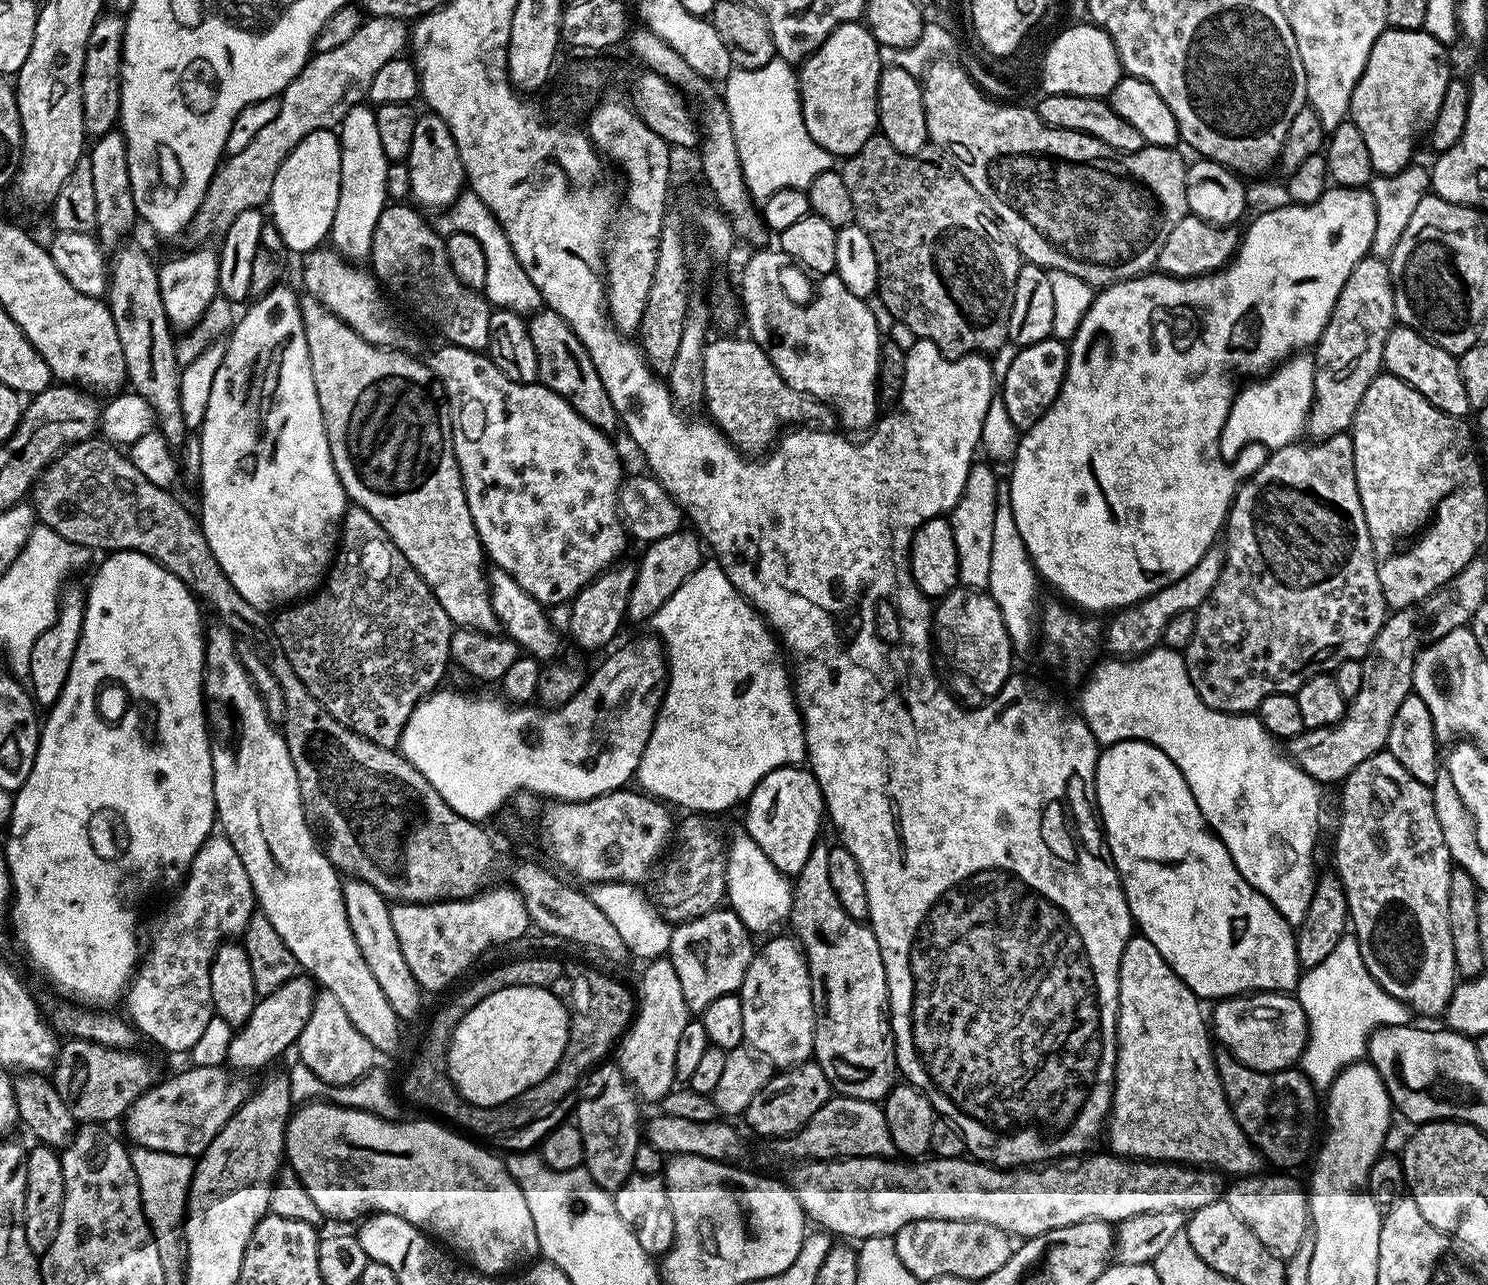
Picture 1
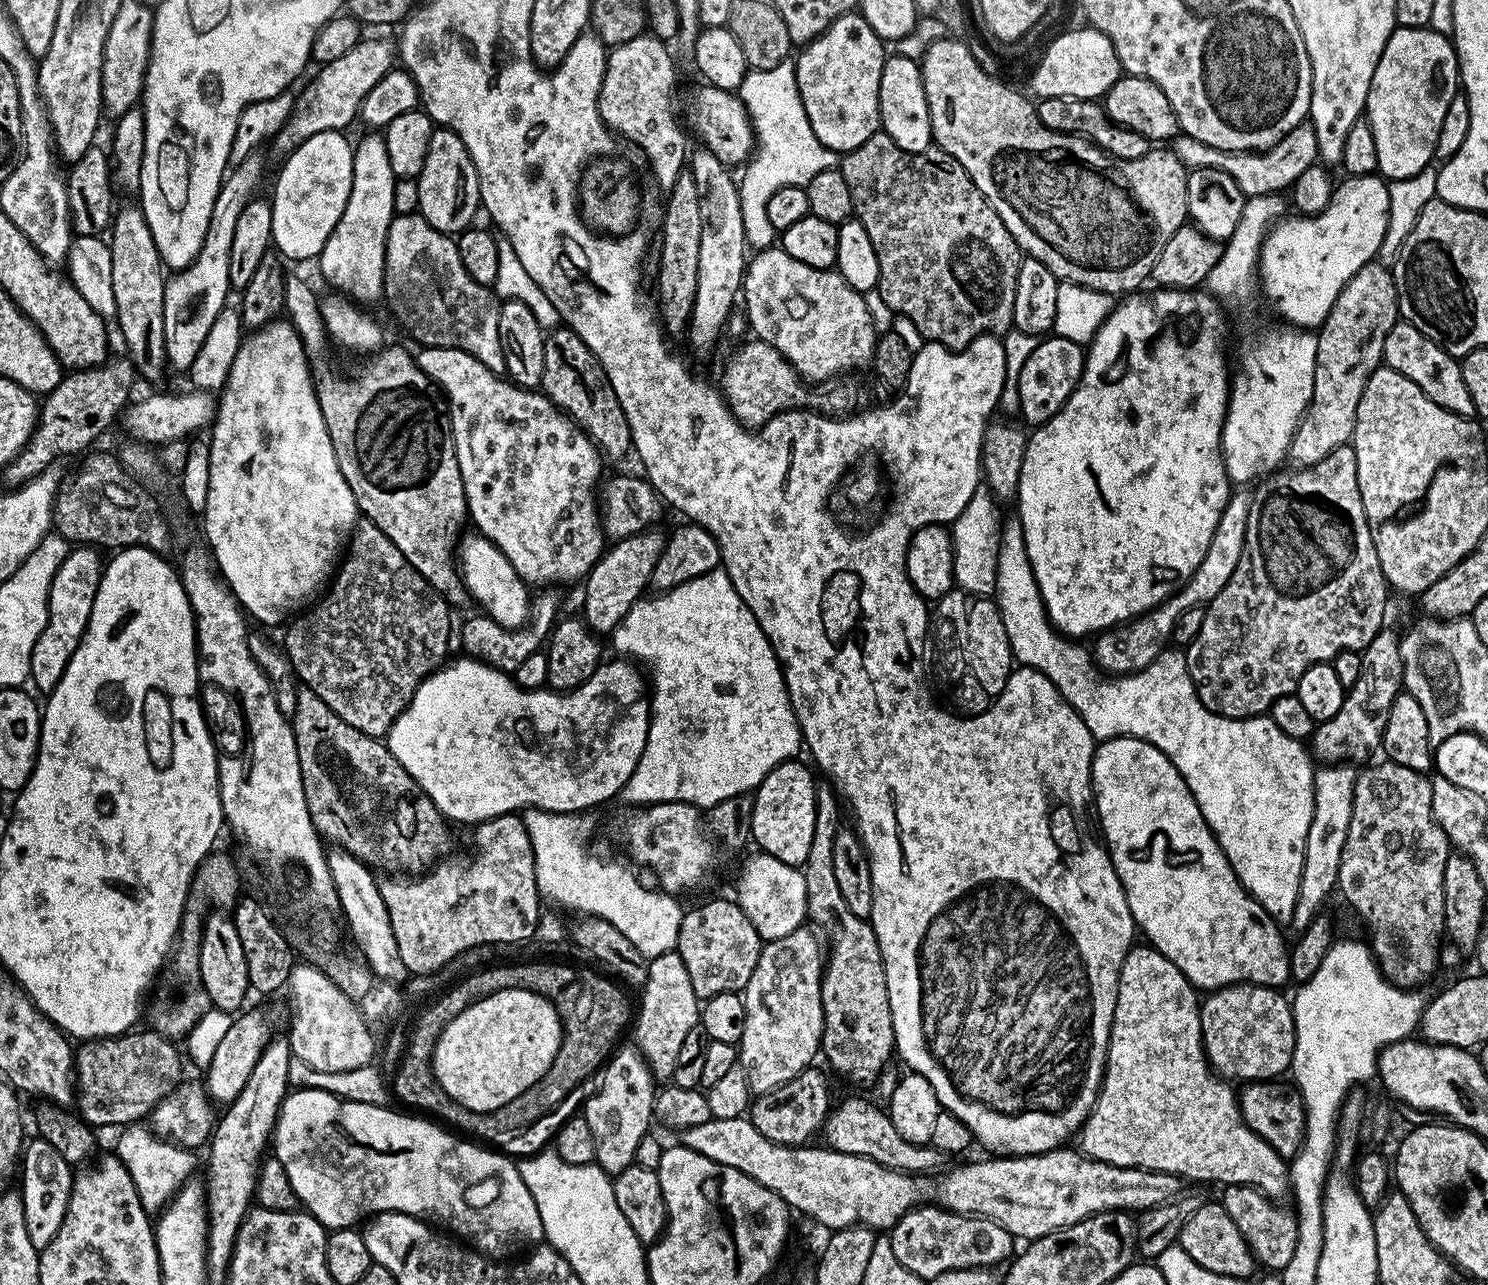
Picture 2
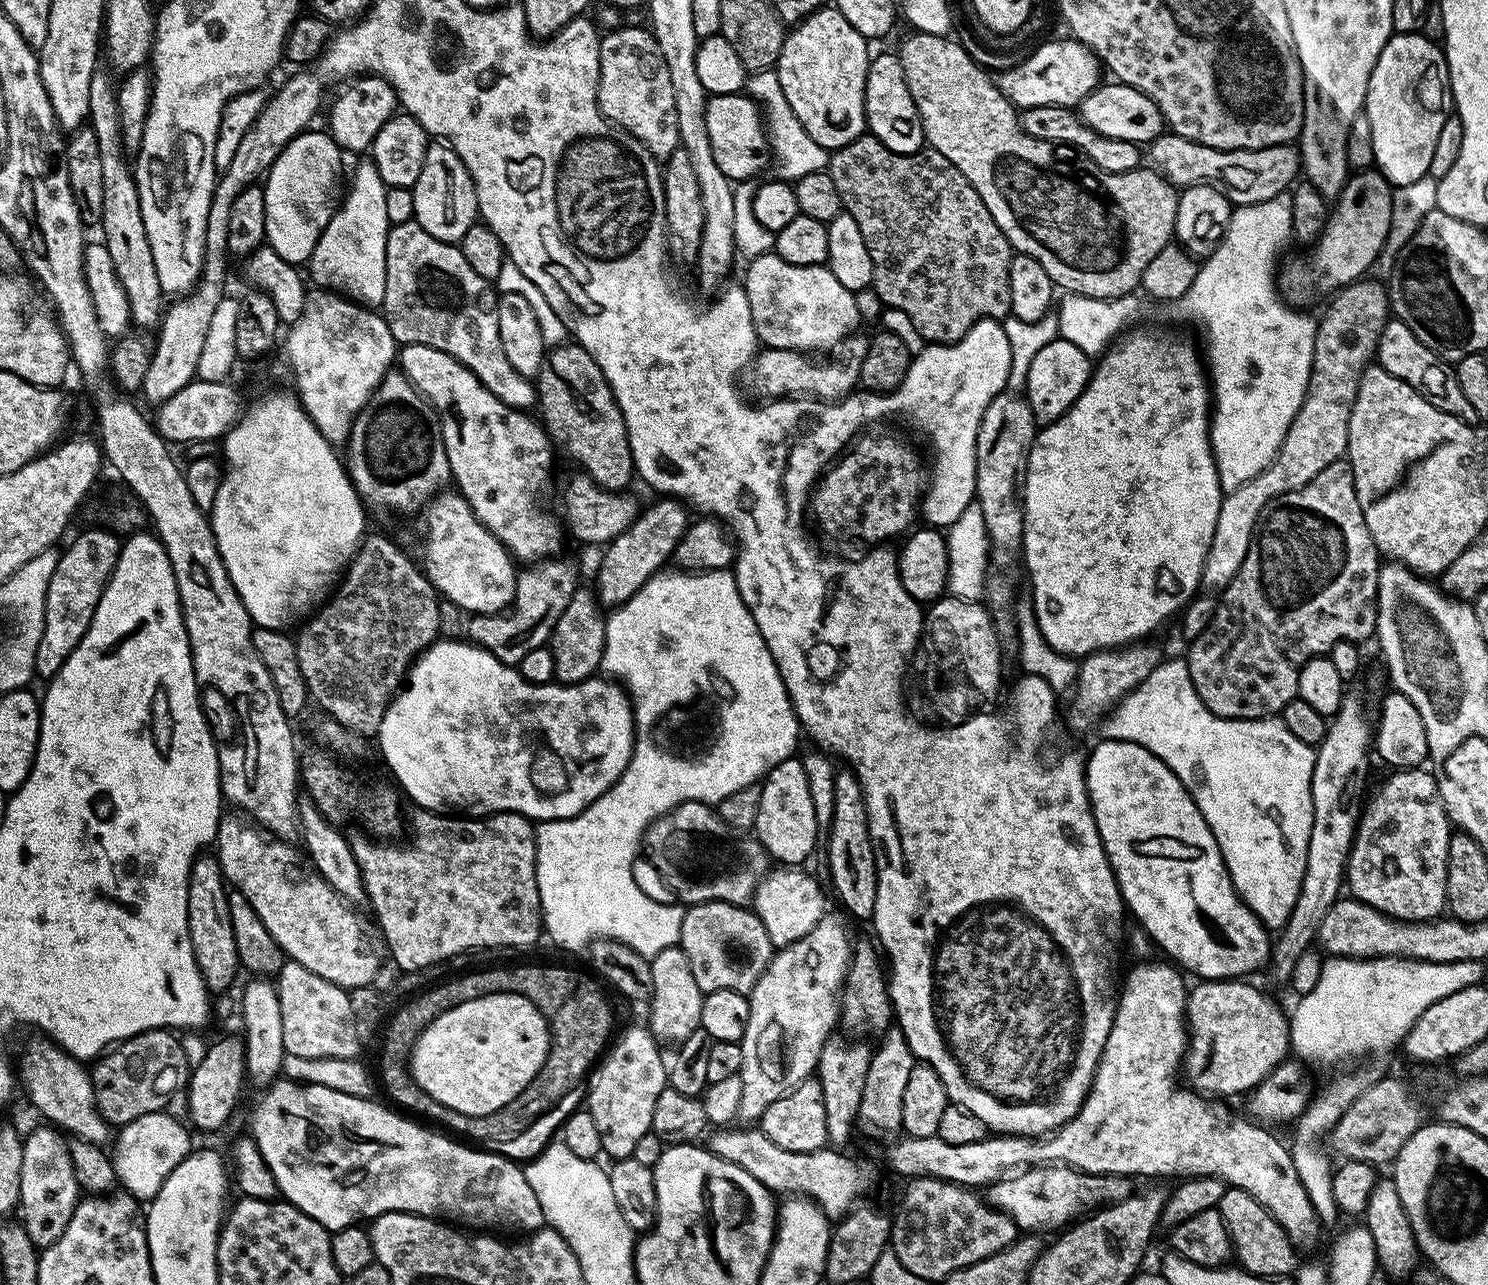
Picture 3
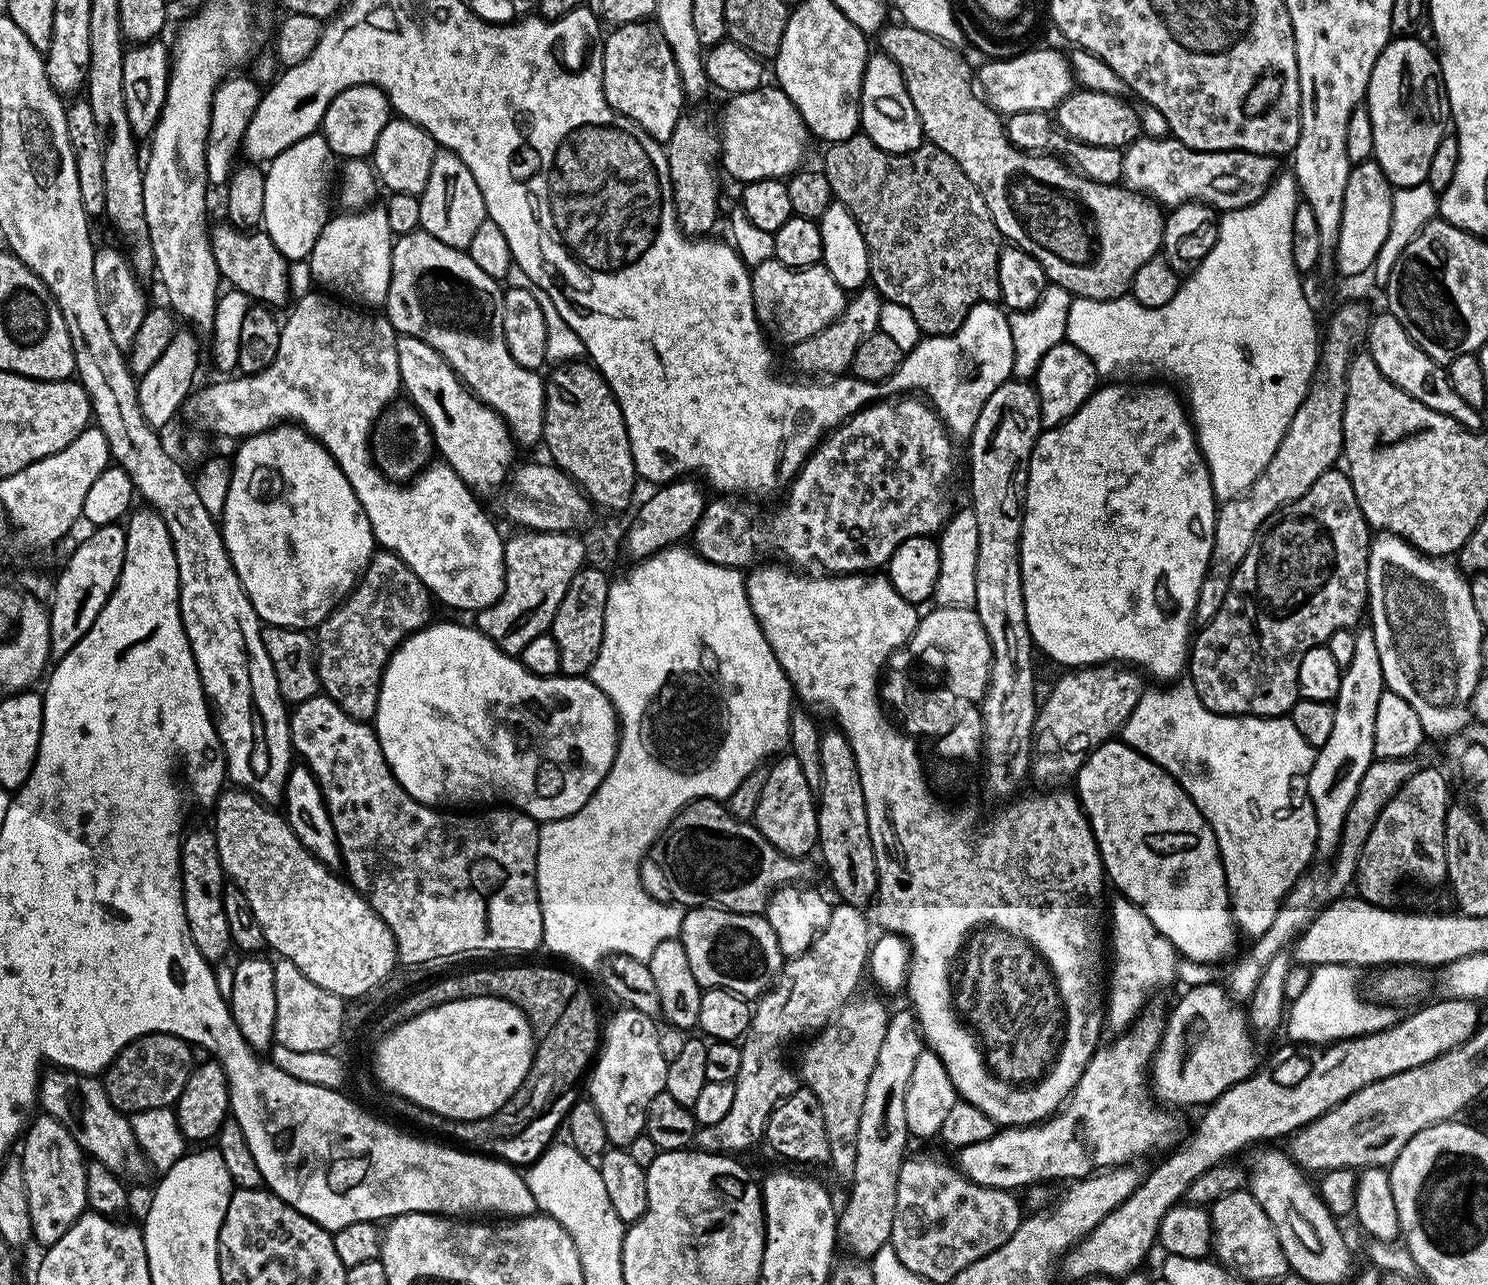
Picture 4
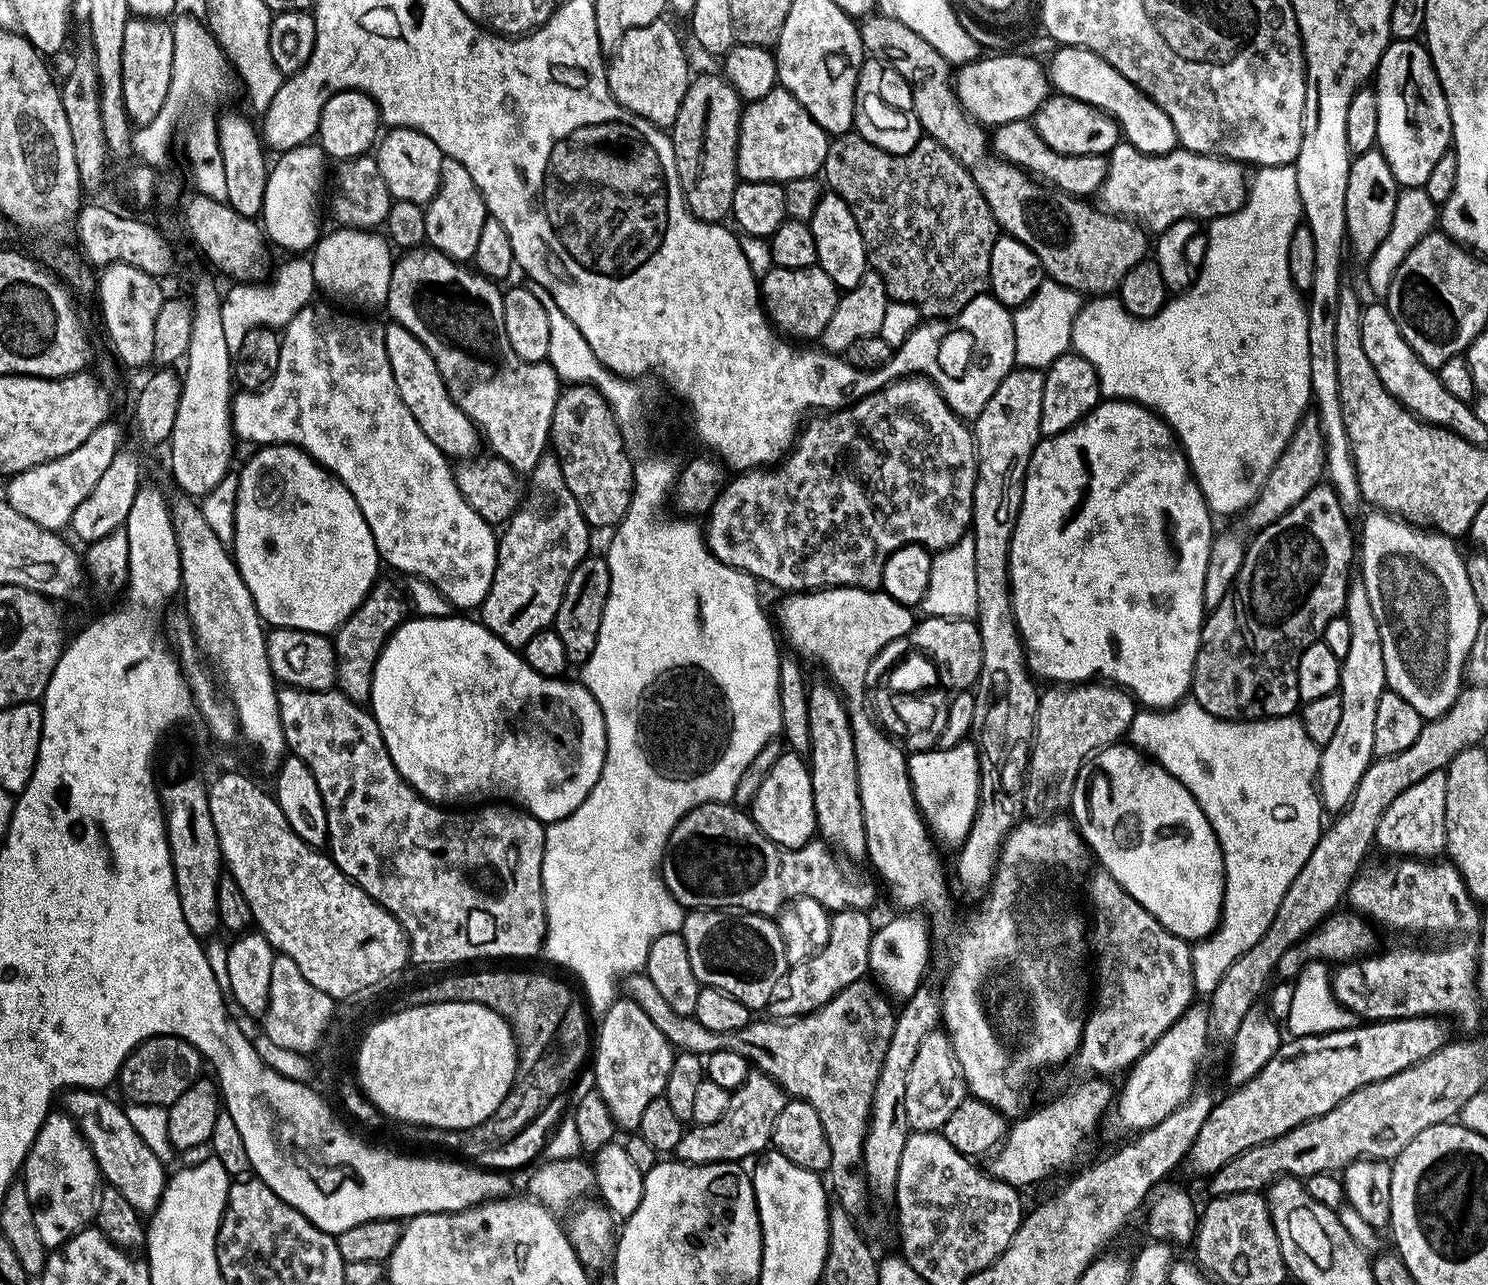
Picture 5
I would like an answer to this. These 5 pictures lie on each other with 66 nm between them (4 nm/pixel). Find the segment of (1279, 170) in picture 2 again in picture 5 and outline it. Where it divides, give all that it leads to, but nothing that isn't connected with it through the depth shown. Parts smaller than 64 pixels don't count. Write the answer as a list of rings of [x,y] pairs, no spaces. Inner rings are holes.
[[[1121,142],[1108,156],[1108,174],[1104,179],[1104,185],[1100,187],[1098,200],[1101,200],[1099,203],[1107,211],[1143,226],[1149,233],[1159,234],[1174,226],[1174,222],[1179,220],[1211,222],[1217,216],[1234,215],[1248,199],[1250,191],[1246,176],[1244,180],[1244,171],[1246,168],[1243,163],[1226,160],[1222,156],[1203,156],[1197,152],[1188,152],[1182,147],[1161,156],[1151,156],[1138,150],[1133,144]]]

